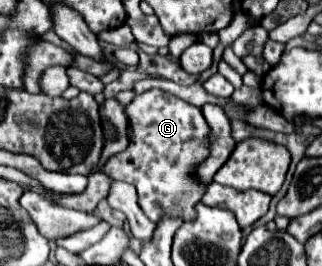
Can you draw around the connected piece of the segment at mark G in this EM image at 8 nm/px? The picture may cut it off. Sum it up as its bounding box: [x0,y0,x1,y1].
[100,88,208,222]

